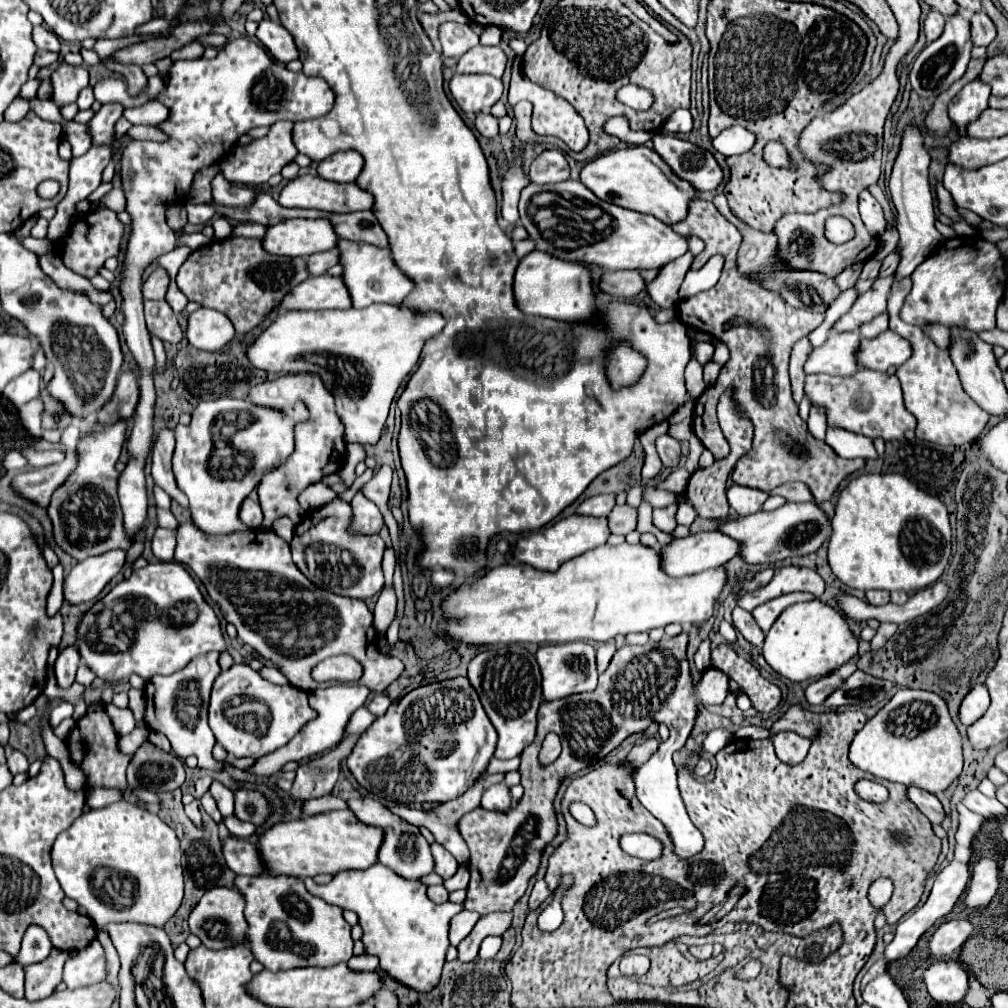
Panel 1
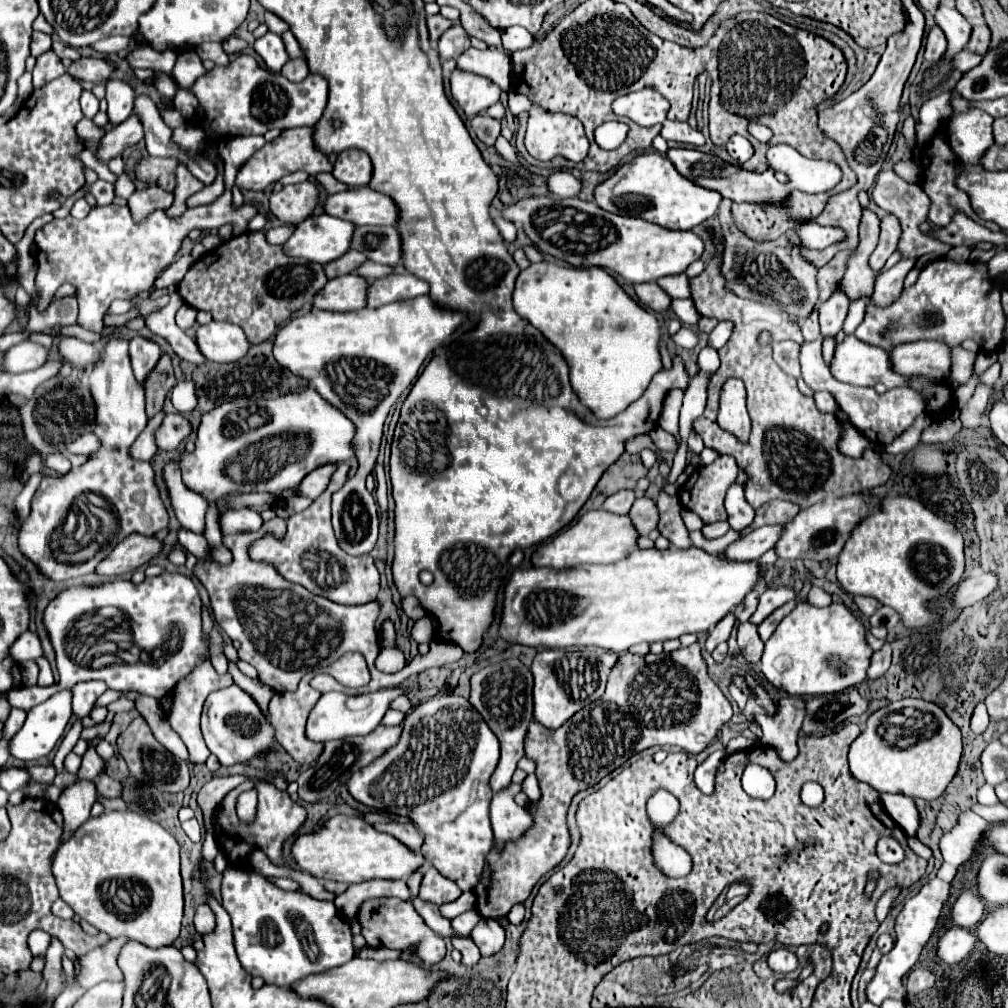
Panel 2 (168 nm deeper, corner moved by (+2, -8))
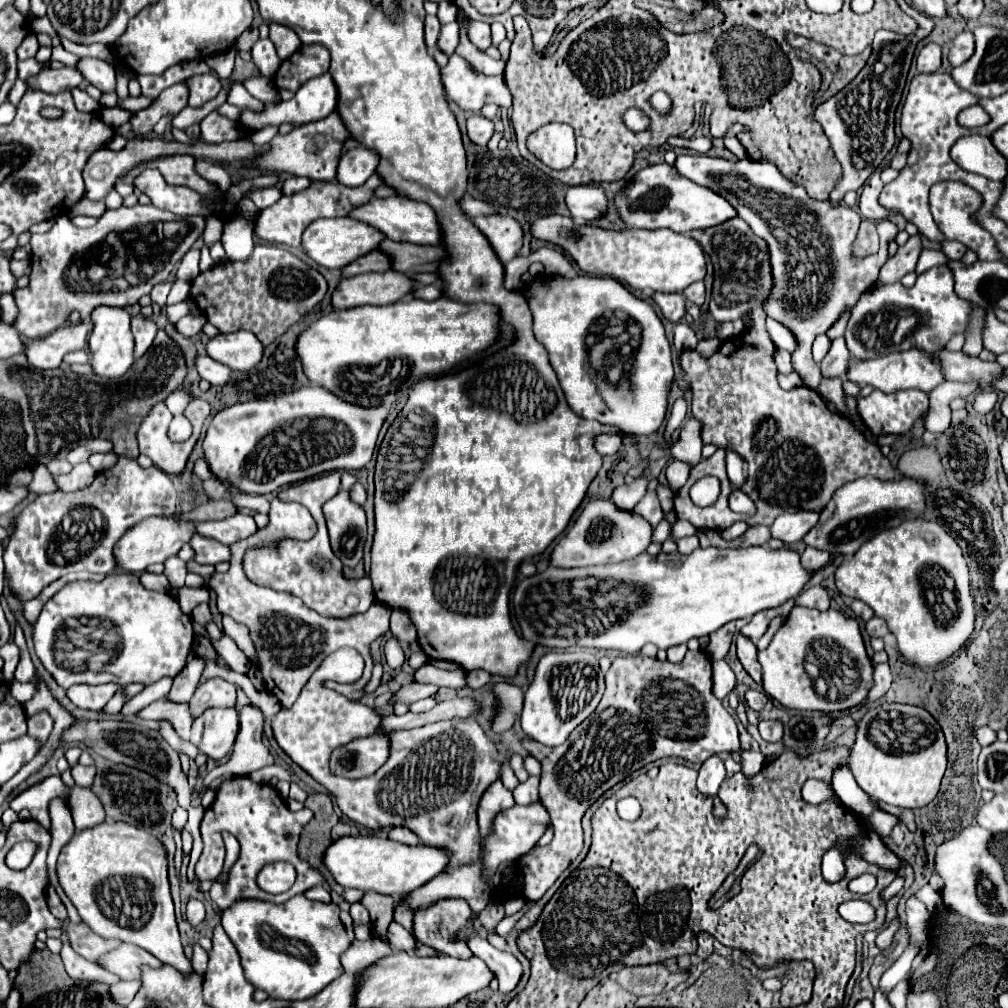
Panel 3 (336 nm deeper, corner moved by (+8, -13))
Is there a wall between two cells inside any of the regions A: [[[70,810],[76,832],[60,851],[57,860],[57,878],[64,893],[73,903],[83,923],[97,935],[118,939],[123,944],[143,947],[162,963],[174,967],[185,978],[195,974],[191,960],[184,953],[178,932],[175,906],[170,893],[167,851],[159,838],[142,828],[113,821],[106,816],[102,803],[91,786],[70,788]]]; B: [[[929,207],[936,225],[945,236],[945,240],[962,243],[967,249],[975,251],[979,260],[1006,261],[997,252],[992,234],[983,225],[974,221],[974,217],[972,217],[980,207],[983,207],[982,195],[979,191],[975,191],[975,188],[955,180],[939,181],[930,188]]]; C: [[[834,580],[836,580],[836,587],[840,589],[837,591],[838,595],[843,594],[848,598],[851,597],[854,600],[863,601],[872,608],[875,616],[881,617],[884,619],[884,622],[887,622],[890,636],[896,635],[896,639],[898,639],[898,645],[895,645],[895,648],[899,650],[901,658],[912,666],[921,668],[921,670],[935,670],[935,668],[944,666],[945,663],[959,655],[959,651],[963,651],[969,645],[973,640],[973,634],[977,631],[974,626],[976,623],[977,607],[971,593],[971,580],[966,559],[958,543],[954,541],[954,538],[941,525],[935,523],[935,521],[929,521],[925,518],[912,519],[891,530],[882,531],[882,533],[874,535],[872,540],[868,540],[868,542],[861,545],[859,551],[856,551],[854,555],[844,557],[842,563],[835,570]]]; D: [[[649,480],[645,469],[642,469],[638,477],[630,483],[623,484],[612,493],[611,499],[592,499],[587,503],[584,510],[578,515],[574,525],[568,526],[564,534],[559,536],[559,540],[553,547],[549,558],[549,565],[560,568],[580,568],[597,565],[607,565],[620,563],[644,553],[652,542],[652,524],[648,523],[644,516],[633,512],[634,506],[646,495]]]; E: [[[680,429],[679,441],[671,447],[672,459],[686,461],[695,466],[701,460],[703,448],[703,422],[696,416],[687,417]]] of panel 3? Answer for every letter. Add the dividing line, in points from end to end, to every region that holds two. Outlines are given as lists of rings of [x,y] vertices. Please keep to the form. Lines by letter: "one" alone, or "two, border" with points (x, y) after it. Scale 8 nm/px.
A: two, border (107, 819), (88, 828), (77, 830)
B: one
C: one
D: two, border (610, 500), (619, 508), (632, 511)
E: one

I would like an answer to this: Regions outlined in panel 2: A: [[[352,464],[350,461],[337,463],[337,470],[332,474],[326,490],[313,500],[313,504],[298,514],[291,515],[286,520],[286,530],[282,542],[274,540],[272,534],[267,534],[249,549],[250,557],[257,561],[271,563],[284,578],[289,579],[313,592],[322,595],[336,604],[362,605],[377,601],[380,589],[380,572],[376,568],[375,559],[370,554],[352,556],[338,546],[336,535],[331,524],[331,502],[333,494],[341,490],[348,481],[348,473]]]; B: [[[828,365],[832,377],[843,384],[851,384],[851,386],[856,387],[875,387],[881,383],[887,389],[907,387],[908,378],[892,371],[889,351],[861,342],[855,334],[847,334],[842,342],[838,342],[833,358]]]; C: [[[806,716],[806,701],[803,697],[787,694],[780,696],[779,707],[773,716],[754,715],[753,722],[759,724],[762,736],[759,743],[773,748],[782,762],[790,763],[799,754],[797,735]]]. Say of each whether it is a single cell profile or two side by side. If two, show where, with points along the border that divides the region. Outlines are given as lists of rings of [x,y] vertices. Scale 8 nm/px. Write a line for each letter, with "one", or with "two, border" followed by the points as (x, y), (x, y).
A: one
B: one
C: one

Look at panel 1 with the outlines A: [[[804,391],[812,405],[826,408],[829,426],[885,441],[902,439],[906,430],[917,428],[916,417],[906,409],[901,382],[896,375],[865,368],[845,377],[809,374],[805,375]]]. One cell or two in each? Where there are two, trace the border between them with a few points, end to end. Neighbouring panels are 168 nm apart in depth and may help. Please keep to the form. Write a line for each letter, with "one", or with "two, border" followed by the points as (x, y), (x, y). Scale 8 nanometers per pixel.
A: one

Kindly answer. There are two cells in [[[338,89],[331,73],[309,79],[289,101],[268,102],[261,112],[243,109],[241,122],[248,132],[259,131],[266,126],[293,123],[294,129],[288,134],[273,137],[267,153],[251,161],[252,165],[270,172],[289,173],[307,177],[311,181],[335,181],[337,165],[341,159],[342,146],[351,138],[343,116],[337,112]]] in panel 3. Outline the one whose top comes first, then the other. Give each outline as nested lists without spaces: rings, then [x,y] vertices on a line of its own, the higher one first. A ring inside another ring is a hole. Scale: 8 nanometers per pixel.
[[[327,72],[319,77],[309,79],[300,90],[296,91],[294,97],[289,101],[280,100],[279,102],[268,102],[265,109],[261,112],[253,112],[243,109],[241,122],[248,132],[259,131],[266,126],[279,126],[283,123],[293,123],[295,126],[301,124],[313,123],[316,120],[324,119],[325,116],[332,114],[338,106],[338,89],[332,78],[331,73]]]
[[[335,111],[313,123],[294,126],[288,134],[273,137],[267,153],[251,161],[252,165],[270,172],[289,173],[293,176],[307,177],[311,181],[335,181],[337,165],[341,159],[342,146],[351,138],[343,116]]]

